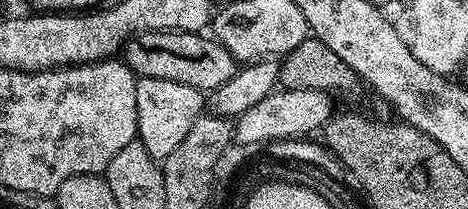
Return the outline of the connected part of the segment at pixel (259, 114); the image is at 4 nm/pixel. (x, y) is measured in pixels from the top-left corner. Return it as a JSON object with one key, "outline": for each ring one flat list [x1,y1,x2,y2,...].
{"outline":[[286,88,273,91,263,102,251,106,235,120,235,140,257,146,277,139,309,138,313,131,329,123,335,109,329,101,330,93,319,88]]}

